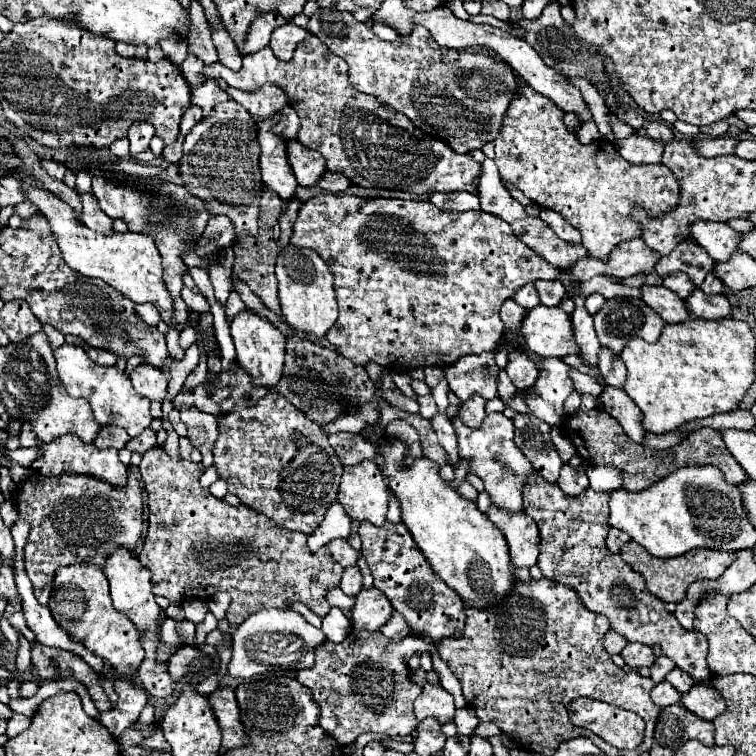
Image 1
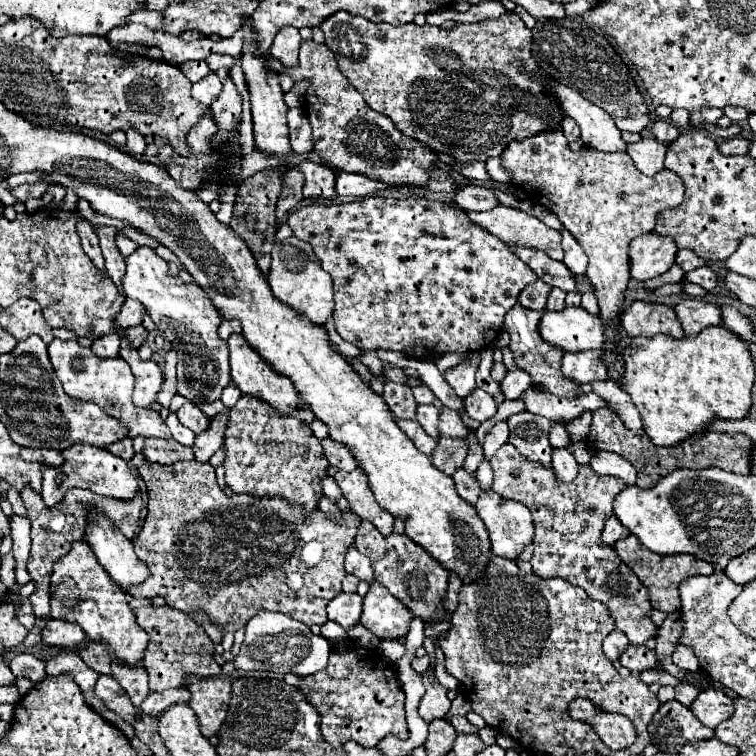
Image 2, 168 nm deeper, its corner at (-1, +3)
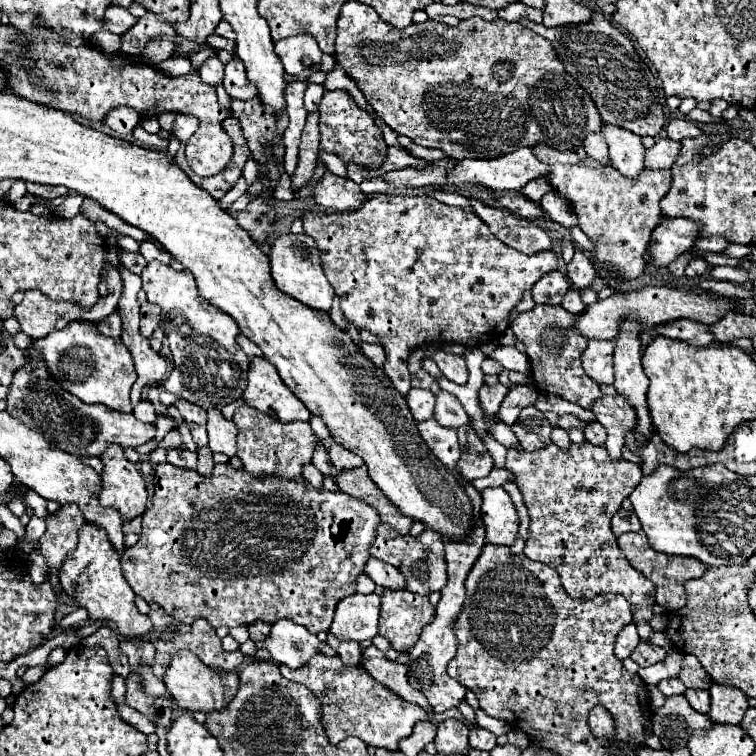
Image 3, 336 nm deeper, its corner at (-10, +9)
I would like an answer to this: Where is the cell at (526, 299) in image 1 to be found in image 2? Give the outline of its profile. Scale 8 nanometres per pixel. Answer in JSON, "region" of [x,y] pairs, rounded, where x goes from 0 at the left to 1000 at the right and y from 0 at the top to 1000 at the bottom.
{"region":[[[709,369],[706,374],[698,374],[693,380],[693,385],[688,388],[685,401],[690,406],[696,406],[696,409],[714,409],[714,411],[720,411],[728,385],[730,385],[728,377],[722,377],[717,369]]]}

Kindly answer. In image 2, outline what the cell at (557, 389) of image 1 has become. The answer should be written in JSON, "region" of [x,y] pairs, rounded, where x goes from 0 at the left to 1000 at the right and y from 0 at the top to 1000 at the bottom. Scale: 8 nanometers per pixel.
{"region":[[[791,462],[765,464],[765,467],[746,467],[743,493],[751,501],[759,501],[765,507],[783,507],[783,504],[804,501],[802,483],[799,483]]]}

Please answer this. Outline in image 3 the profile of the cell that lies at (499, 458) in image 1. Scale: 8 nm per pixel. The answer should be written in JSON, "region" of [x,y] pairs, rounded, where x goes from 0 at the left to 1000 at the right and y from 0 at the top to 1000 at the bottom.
{"region":[[[581,517],[578,520],[575,554],[581,557],[581,562],[594,565],[594,567],[604,567],[604,565],[620,562],[620,552],[615,549],[612,536],[591,517]]]}

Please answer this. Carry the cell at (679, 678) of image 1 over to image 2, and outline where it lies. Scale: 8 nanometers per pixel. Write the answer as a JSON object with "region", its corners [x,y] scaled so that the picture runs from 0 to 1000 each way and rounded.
{"region":[[[899,903],[899,906],[894,906],[892,911],[894,911],[894,927],[899,927],[899,930],[907,933],[907,935],[913,935],[915,927],[918,927],[918,925],[923,922],[923,917],[926,917],[926,911],[921,911],[918,906],[910,906],[910,903]]]}

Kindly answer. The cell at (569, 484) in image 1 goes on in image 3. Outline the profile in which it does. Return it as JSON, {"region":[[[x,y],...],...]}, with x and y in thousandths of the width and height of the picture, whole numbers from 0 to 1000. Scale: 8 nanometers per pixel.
{"region":[[[734,565],[734,567],[731,567],[731,573],[729,573],[729,583],[731,583],[737,591],[747,594],[747,597],[755,591],[755,581],[753,581],[753,573],[750,573],[747,567],[742,567],[742,565]]]}

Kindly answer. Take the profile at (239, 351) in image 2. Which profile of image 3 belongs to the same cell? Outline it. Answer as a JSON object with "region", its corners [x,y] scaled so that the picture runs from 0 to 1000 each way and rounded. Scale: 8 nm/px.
{"region":[[[335,472],[327,491],[327,515],[321,530],[369,557],[409,557],[411,546],[372,504],[366,488],[348,472]]]}

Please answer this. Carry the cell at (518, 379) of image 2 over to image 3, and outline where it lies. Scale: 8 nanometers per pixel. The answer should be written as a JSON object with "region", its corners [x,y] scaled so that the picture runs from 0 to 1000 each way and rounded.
{"region":[[[676,509],[657,549],[663,552],[665,560],[679,562],[689,546],[689,541],[697,536],[705,536],[708,528],[710,528],[710,515],[702,515],[697,509]]]}

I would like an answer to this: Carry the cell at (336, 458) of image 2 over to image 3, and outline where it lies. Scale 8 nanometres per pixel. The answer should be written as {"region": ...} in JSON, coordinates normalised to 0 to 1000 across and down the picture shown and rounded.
{"region":[[[440,586],[435,591],[435,610],[448,620],[448,623],[456,623],[456,620],[467,620],[467,618],[478,618],[480,615],[480,607],[475,602],[470,602],[467,597],[459,597],[456,591],[451,591],[448,586]]]}

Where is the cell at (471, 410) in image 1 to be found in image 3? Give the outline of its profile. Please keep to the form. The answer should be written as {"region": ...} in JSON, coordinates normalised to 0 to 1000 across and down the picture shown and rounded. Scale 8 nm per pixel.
{"region":[[[639,509],[636,517],[634,517],[636,541],[644,549],[657,549],[657,544],[663,538],[663,530],[671,522],[671,517],[673,517],[673,512],[668,512],[668,509]]]}

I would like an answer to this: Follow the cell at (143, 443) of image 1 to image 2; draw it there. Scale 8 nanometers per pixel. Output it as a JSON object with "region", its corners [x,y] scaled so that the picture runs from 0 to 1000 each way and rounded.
{"region":[[[204,578],[193,581],[188,597],[196,604],[196,610],[214,612],[214,615],[257,607],[257,599],[251,591],[241,591],[235,583],[217,583],[217,581],[204,581]]]}

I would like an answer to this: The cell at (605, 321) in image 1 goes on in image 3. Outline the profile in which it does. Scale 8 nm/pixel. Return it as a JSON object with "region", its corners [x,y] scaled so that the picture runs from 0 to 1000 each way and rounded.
{"region":[[[896,422],[882,430],[866,430],[866,438],[888,448],[909,451],[911,456],[938,456],[943,451],[935,430],[914,422]]]}

